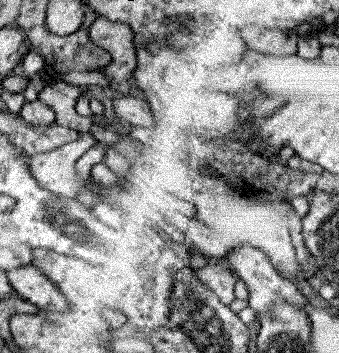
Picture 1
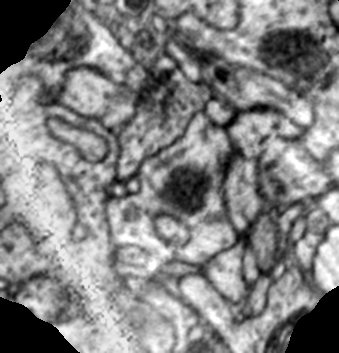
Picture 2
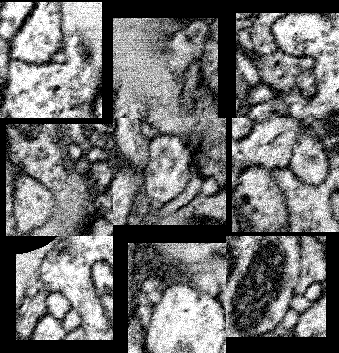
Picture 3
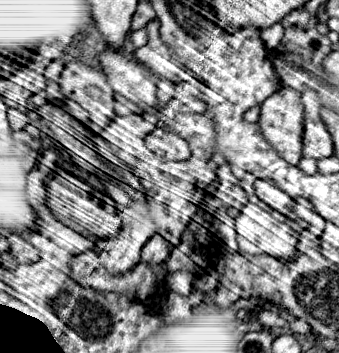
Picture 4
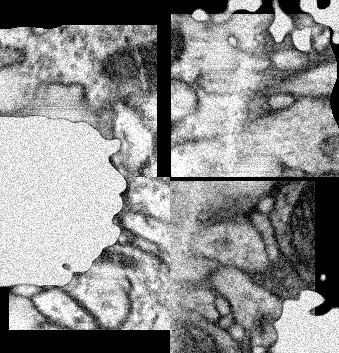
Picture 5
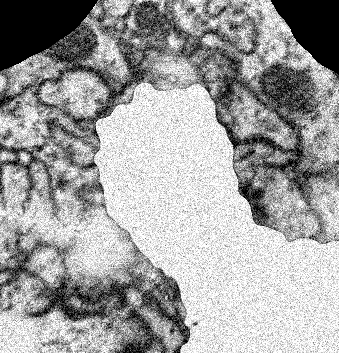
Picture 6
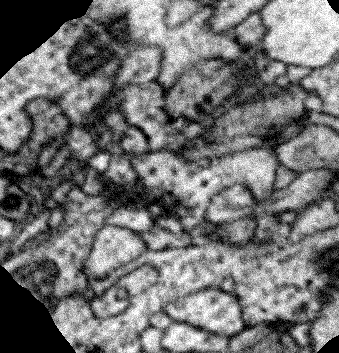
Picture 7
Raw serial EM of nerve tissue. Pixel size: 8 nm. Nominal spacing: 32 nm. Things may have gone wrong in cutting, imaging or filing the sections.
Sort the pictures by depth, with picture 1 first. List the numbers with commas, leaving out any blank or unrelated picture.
1, 5, 3, 7, 4, 2, 6

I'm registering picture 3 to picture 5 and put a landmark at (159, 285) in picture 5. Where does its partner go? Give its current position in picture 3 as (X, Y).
(73, 91)

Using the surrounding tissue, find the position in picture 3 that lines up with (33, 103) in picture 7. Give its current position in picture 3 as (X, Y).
(311, 59)

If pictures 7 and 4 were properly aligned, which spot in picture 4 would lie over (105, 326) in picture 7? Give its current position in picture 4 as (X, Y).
(329, 211)

